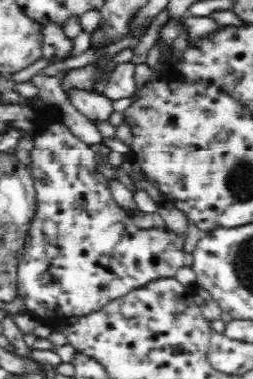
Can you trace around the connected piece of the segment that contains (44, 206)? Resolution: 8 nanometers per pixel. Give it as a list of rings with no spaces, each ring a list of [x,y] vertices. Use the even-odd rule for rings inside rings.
[[[57,115],[43,121],[42,125],[39,137],[34,138],[29,165],[36,186],[38,207],[34,223],[30,227],[30,239],[26,239],[30,243],[26,243],[26,247],[22,249],[16,270],[17,295],[24,298],[29,314],[40,320],[47,314],[82,318],[100,311],[114,299],[121,298],[150,280],[175,277],[176,270],[184,266],[185,237],[166,228],[138,228],[131,219],[136,209],[123,209],[112,199],[107,188],[108,181],[98,171],[94,147],[71,135]],[[48,223],[60,231],[54,231],[54,235],[42,231],[48,227]]]

